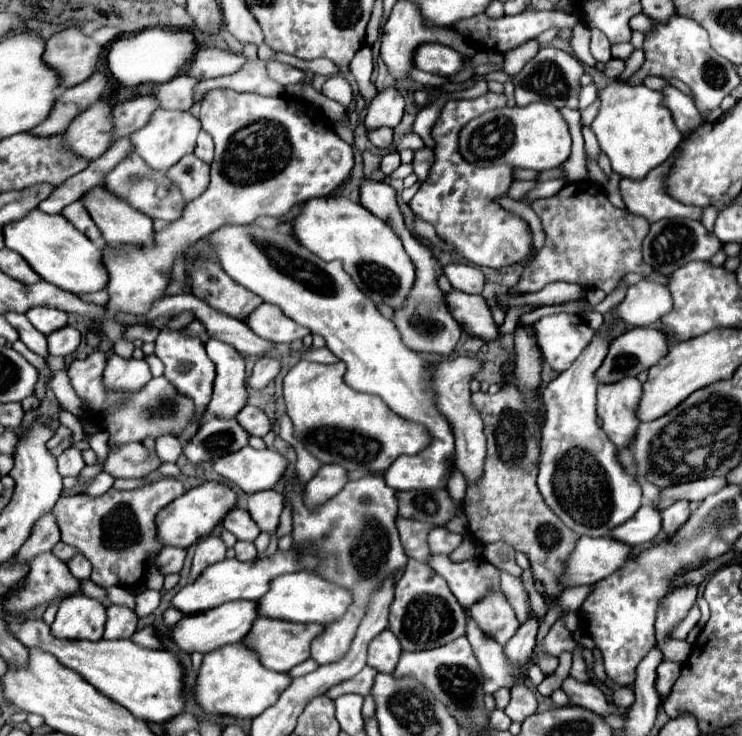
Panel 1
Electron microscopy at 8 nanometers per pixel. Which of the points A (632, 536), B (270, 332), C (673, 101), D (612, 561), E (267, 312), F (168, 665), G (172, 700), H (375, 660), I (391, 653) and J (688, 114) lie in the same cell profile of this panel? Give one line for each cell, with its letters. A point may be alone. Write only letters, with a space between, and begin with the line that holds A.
A
B E
C J
D
F G
H I

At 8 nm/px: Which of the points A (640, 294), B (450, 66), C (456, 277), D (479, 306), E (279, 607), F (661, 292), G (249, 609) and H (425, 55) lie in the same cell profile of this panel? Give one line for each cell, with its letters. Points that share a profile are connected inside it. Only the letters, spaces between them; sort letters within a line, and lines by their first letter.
A F
B H
C
D
E
G

